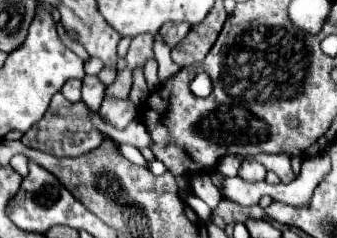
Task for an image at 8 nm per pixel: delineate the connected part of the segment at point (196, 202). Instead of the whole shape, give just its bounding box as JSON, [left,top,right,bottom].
[187,195,211,221]

